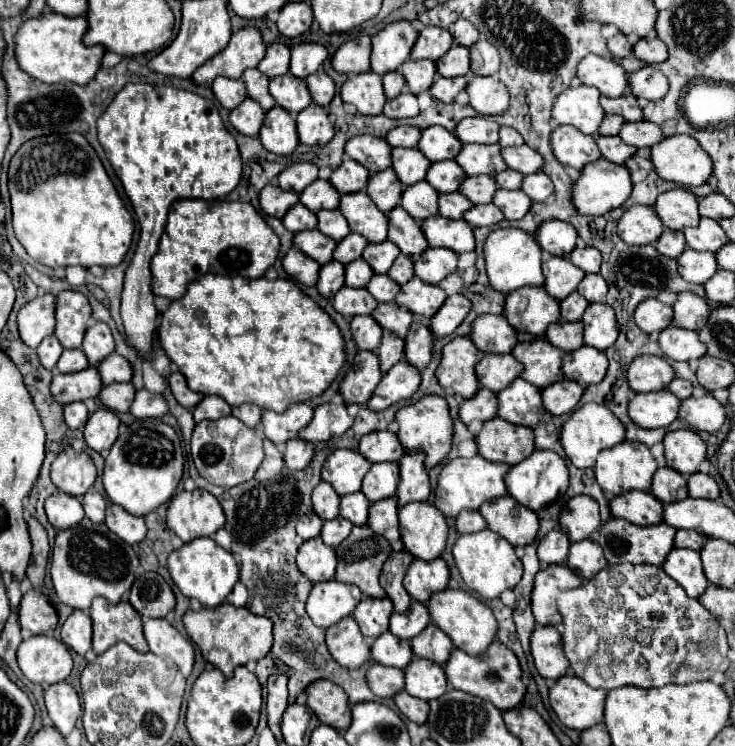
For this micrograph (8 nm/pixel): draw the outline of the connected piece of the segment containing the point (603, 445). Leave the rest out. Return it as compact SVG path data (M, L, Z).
M586 403L580 409L576 409L570 415L570 419L564 423L562 435L560 435L560 443L564 447L564 453L568 455L572 465L576 465L578 469L594 467L596 455L602 449L610 449L622 441L624 441L624 427L620 425L620 421L616 421L616 417L612 417L610 409L606 409L598 403Z

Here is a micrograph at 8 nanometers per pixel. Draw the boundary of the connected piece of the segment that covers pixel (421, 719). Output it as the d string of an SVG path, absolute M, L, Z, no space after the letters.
M400 691L400 693L394 695L394 703L400 709L400 713L406 715L410 721L414 721L418 725L426 723L426 717L428 717L428 701L416 699L416 697L408 695L406 691Z

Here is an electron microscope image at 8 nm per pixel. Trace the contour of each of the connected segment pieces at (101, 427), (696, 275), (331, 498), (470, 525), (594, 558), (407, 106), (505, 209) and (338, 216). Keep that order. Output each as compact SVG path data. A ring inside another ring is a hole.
M98 409L86 421L84 441L90 449L98 453L104 449L110 449L118 437L118 427L120 427L120 419L116 413L108 409Z
M684 249L678 257L678 273L690 283L706 283L716 273L716 257L712 253L696 253Z
M320 481L314 491L312 491L312 509L320 519L334 519L338 517L338 505L340 505L340 497L336 495L336 491L326 483Z
M460 511L456 517L456 531L458 533L476 533L486 527L484 517L478 511Z
M584 539L584 541L578 541L578 543L572 543L570 545L566 565L576 575L590 579L600 569L604 569L608 563L604 561L604 553L600 553L600 547L594 541Z
M400 93L394 99L388 99L384 105L384 115L392 119L402 119L402 117L416 117L418 111L418 101L416 95L412 93Z
M496 189L496 195L494 195L492 203L496 207L500 207L504 217L510 219L510 221L524 217L524 213L528 213L528 209L532 205L532 201L528 201L528 197L524 197L524 193L520 193L520 189L518 191Z
M338 209L336 211L320 211L320 213L316 213L316 217L318 217L316 229L334 241L340 241L350 231L348 223L344 221L344 215Z

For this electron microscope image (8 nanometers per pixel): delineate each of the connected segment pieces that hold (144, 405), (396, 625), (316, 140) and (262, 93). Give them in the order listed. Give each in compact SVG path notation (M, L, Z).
M146 389L136 391L134 403L130 407L130 413L136 419L148 419L148 417L162 417L168 413L168 405L164 401L162 395L158 393L150 393Z
M412 601L412 605L408 607L406 613L392 613L392 617L390 617L390 633L394 633L400 639L408 639L410 641L428 623L430 623L428 609L422 603Z
M308 105L296 117L298 141L304 145L326 145L334 137L334 125L320 105Z
M246 69L242 79L244 79L244 85L246 85L248 97L258 101L264 111L270 111L276 105L274 97L268 91L268 77L264 77L258 69Z

